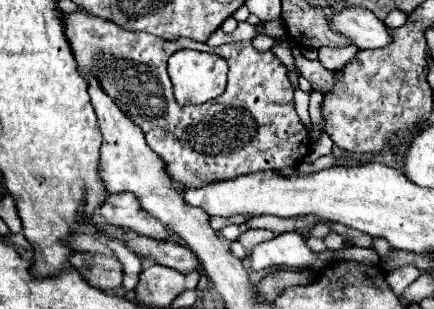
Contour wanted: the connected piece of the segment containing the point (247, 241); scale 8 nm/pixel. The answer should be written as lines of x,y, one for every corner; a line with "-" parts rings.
246,230
244,234
240,234
238,242
240,242
240,244
246,248
246,252
250,254
256,244
266,242
266,240
270,240
270,238
272,238
272,232
270,232
270,230

